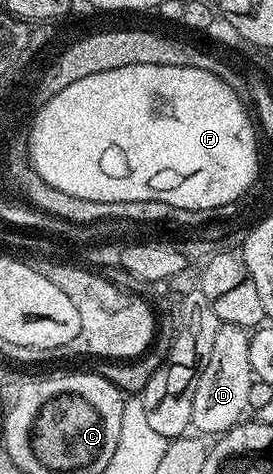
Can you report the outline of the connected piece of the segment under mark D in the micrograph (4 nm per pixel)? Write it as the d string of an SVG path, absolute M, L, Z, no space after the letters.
M220 323L217 337L213 337L213 349L209 353L209 365L201 373L195 386L193 397L193 417L191 427L200 436L218 437L232 431L238 423L244 422L245 416L251 411L249 405L249 389L255 384L253 365L249 365L249 341L251 336L248 328Z

